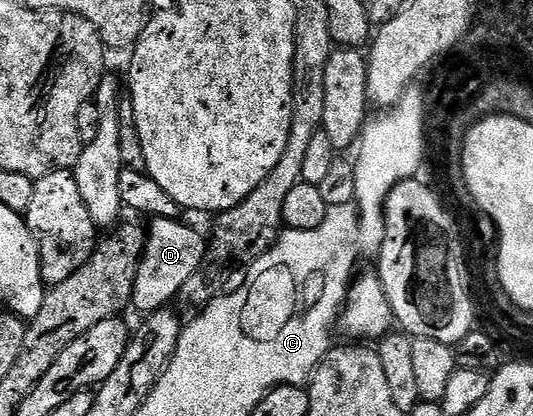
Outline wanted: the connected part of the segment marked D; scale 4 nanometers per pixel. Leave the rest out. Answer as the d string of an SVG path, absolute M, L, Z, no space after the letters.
M152 219L146 231L144 256L138 265L138 277L134 281L131 306L143 313L151 313L169 306L171 299L180 294L182 285L194 277L206 250L205 236L200 236L180 219Z

